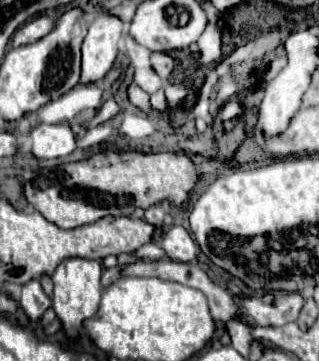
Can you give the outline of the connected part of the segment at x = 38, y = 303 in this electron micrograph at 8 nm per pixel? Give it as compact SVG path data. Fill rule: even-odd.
M30 280L28 284L22 286L22 296L20 296L20 308L24 310L24 314L32 320L38 322L42 318L42 314L46 312L46 308L50 308L50 298L44 294L42 286L38 280Z

